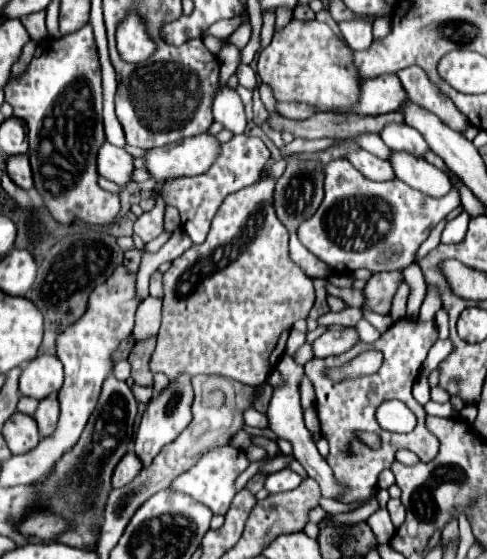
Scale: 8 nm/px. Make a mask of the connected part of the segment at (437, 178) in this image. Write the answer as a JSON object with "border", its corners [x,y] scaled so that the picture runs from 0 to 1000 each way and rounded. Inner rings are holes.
{"border":[[[807,272],[803,297],[819,322],[828,322],[836,333],[844,333],[877,351],[906,354],[926,336],[922,315],[869,283],[852,283],[852,279],[828,275],[828,272]]]}

